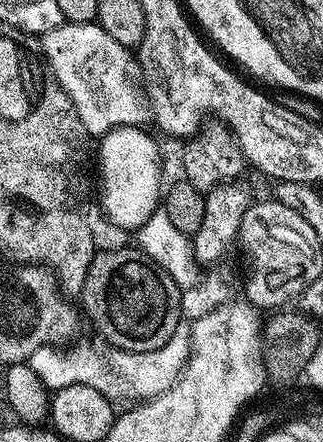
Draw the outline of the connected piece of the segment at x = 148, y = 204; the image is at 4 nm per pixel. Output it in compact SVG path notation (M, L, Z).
M125 127L112 130L98 141L98 181L102 186L98 201L102 213L120 229L138 231L162 201L160 153L141 130Z

